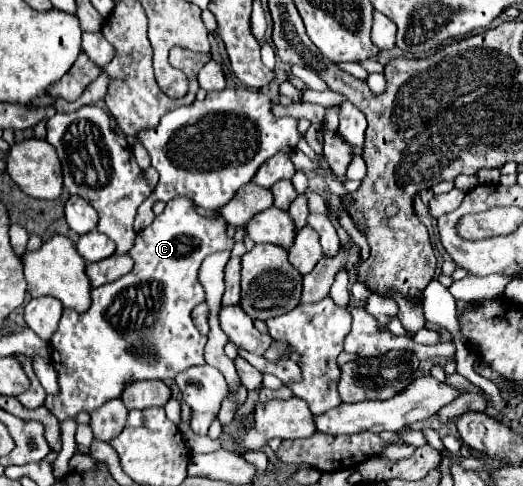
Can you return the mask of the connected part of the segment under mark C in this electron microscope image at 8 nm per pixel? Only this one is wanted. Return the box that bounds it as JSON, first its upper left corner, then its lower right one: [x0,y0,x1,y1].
[46,197,234,421]

